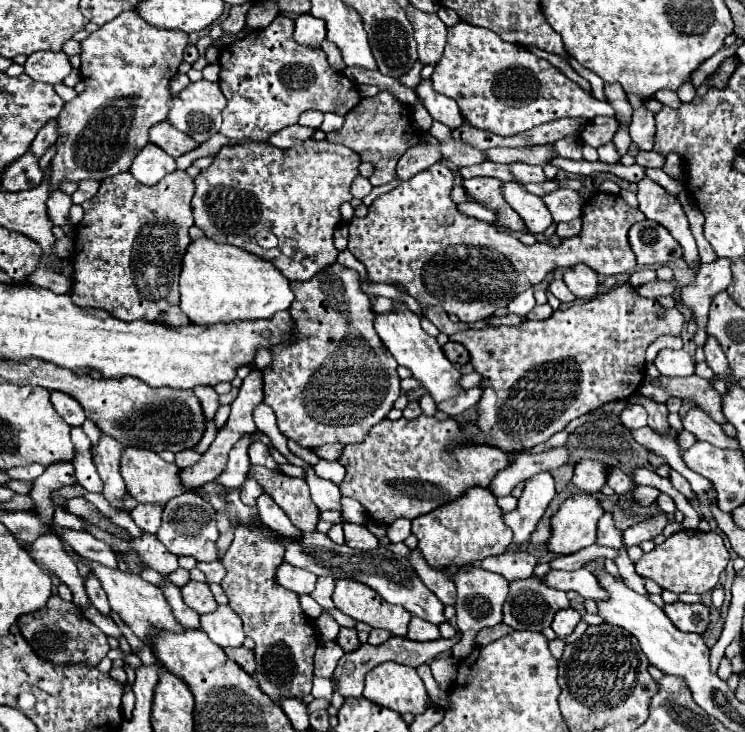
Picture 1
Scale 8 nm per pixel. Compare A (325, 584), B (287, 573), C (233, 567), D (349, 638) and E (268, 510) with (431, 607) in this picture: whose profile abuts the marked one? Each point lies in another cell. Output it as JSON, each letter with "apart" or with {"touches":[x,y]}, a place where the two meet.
{"A":{"touches":[327,575]},"B":{"touches":[300,568]},"C":{"touches":[278,542]},"D":"apart","E":{"touches":[284,535]}}

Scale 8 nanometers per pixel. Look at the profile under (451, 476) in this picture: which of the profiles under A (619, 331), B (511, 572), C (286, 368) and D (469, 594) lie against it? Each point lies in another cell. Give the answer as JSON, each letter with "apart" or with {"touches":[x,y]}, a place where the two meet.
{"A":{"touches":[486,443]},"B":"apart","C":{"touches":[367,434]},"D":"apart"}

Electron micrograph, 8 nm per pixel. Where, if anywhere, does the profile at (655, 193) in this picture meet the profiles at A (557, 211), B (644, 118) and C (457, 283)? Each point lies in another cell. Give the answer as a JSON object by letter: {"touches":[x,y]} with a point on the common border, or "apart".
{"A":"apart","B":"apart","C":{"touches":[642,212]}}

